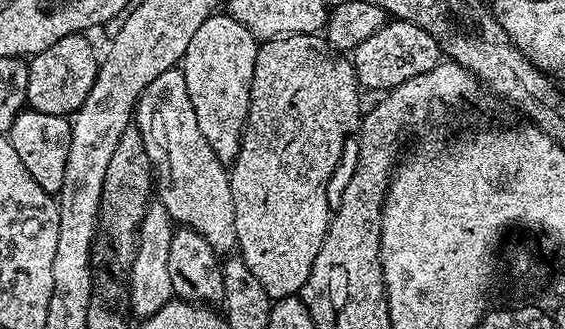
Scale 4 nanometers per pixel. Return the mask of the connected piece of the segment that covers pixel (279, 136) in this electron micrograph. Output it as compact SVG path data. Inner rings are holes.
M320 34L315 35L284 35L281 39L264 40L257 48L255 73L251 77L251 101L249 102L249 116L245 122L245 131L241 135L241 148L237 158L232 160L229 180L231 181L231 197L235 197L235 233L237 234L236 250L239 258L245 262L247 269L255 273L259 285L267 289L270 300L287 299L296 296L301 286L307 281L311 273L311 265L315 265L315 257L319 257L319 249L327 237L327 229L331 218L331 203L329 207L329 182L345 155L345 146L350 146L356 136L363 114L361 99L357 96L359 84L357 74L353 72L352 62L342 52L337 51L329 40Z

